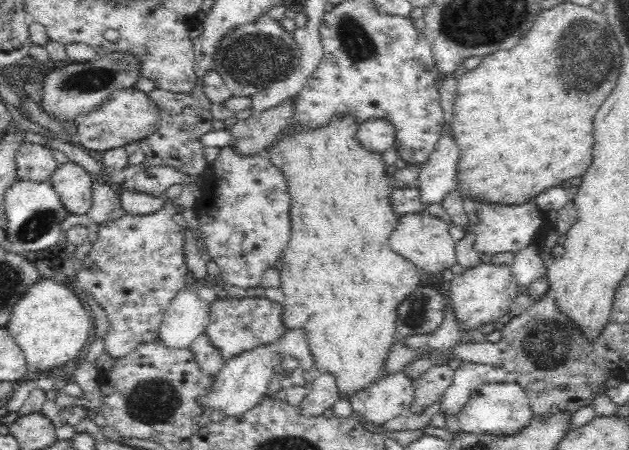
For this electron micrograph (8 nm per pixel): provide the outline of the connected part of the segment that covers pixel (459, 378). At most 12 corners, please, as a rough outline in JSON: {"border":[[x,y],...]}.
{"border":[[461,361],[441,414],[458,415],[481,385],[511,379],[504,368]]}

